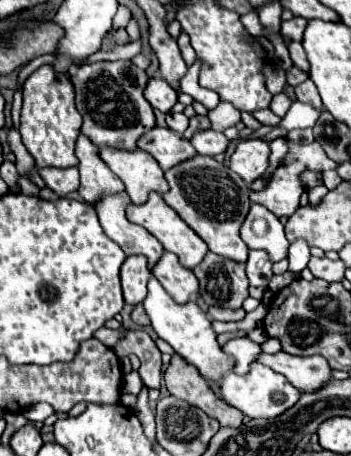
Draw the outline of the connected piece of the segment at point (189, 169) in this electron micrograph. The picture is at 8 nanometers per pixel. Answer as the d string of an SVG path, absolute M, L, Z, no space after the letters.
M195 155L193 159L167 169L165 179L169 183L169 191L163 195L165 203L173 207L177 215L207 243L209 251L221 257L229 257L237 263L245 263L249 249L239 237L239 229L251 205L249 185L227 165L203 155Z

